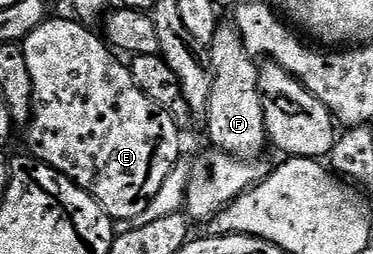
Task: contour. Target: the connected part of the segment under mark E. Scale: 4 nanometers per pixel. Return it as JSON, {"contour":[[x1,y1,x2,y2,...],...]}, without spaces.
{"contour":[[53,16,51,19,42,22,30,35,22,42,22,48,26,55,26,67,30,67,30,83,34,83,34,95,32,96,32,119,26,126,28,132,27,152,35,157,37,161,46,163,54,171,66,175,78,187,82,187,91,197,106,211,106,215,111,217,113,222,134,219,134,215,139,215,141,211,146,211,150,204,150,199,158,195,158,190,162,188,162,183,166,183,166,175,176,166,177,161,181,160,180,153,180,133,181,126,177,125,175,119,154,99,147,97,145,93,134,83,132,70,127,64,119,61,121,58,106,44,105,38,99,32,91,33,87,24,79,20,63,21,62,18]]}

